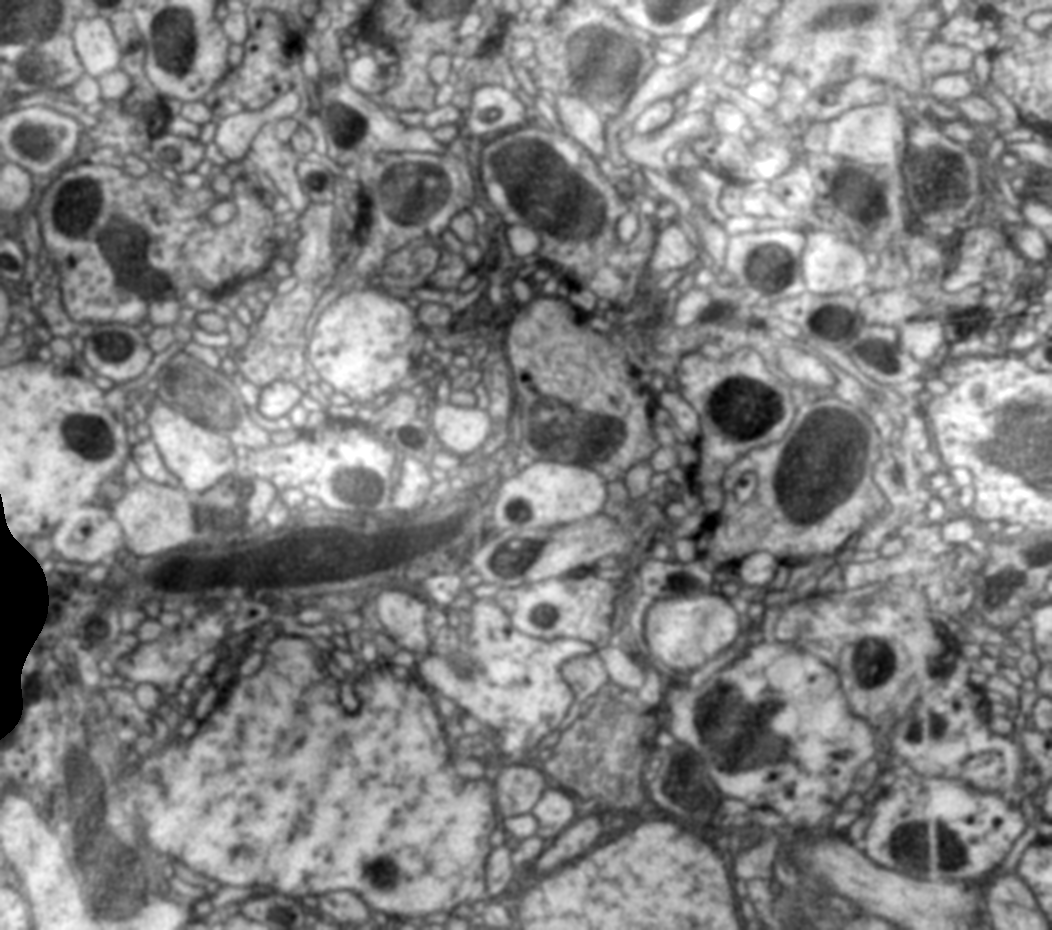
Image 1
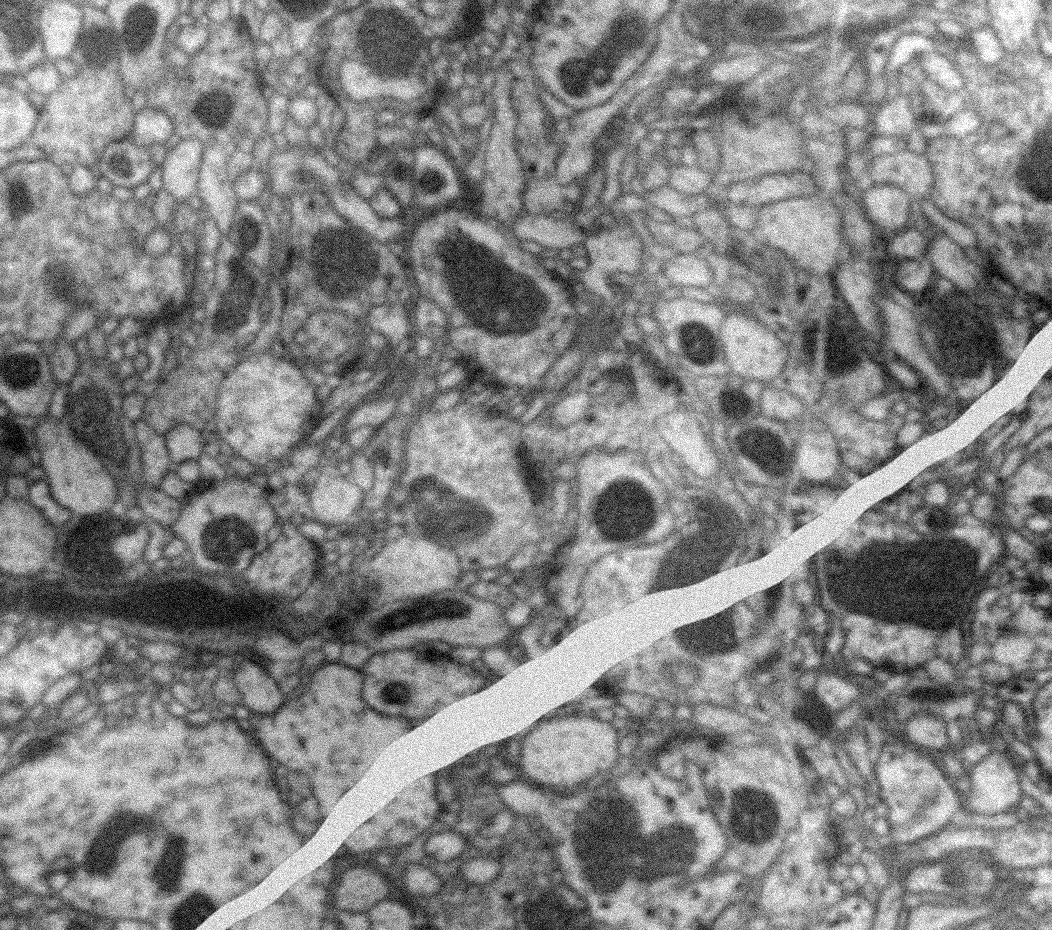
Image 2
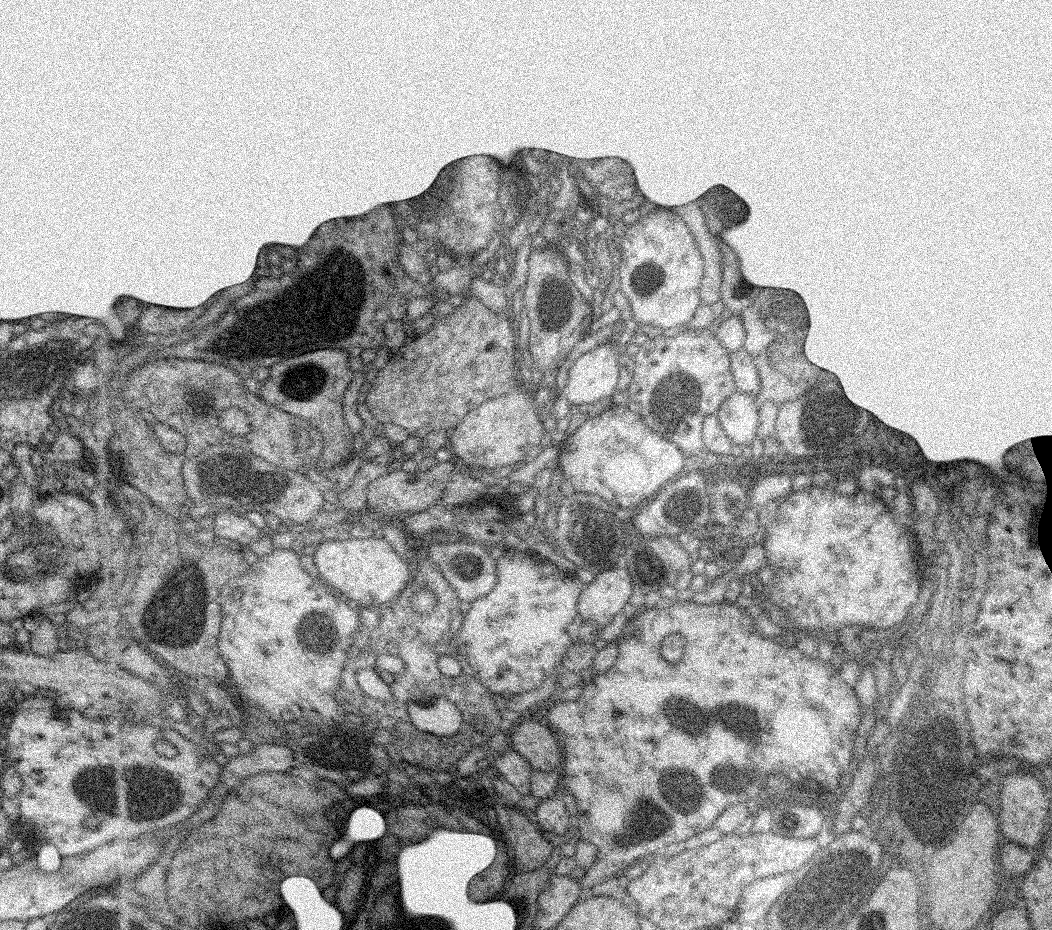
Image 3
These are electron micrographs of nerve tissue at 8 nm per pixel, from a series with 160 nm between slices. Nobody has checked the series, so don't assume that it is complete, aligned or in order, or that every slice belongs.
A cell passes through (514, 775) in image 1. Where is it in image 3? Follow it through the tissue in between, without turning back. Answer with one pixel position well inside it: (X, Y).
(534, 742)

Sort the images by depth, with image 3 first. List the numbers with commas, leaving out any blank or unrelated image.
3, 2, 1

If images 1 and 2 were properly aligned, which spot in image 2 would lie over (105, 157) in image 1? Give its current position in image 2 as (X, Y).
(60, 157)

